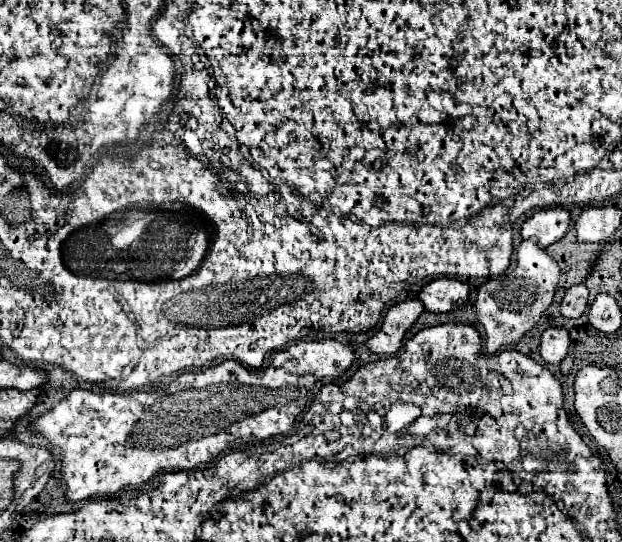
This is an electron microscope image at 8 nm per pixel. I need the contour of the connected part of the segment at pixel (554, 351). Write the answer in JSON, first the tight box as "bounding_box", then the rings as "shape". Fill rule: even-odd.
{"bounding_box":[540,327,570,365],"shape":[[[558,327],[546,329],[540,341],[540,355],[546,363],[558,365],[566,357],[568,345],[570,345],[570,337],[566,329],[558,329]]]}

